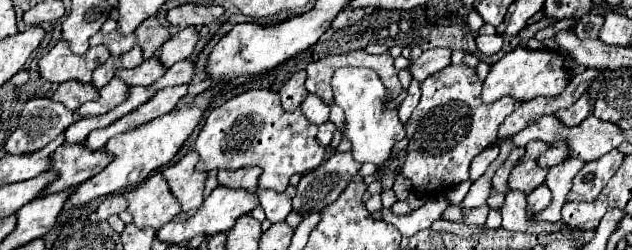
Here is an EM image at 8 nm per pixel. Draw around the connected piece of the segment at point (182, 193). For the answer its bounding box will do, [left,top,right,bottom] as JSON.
[161,152,207,212]

